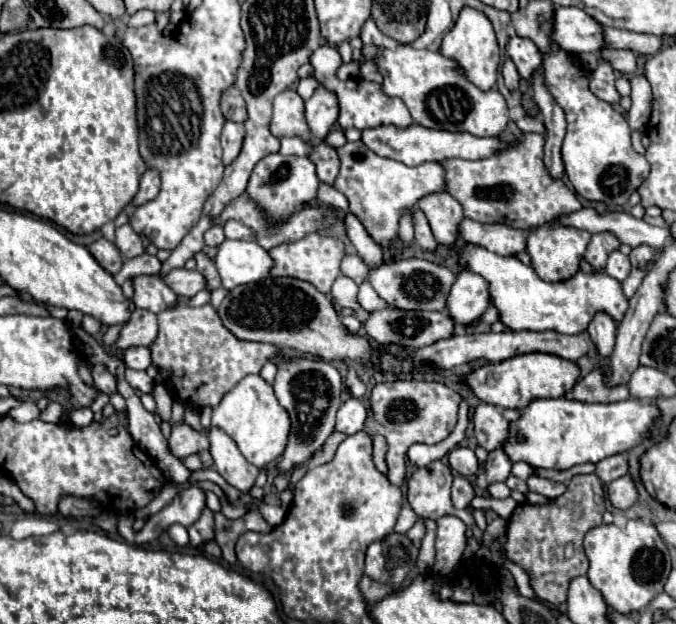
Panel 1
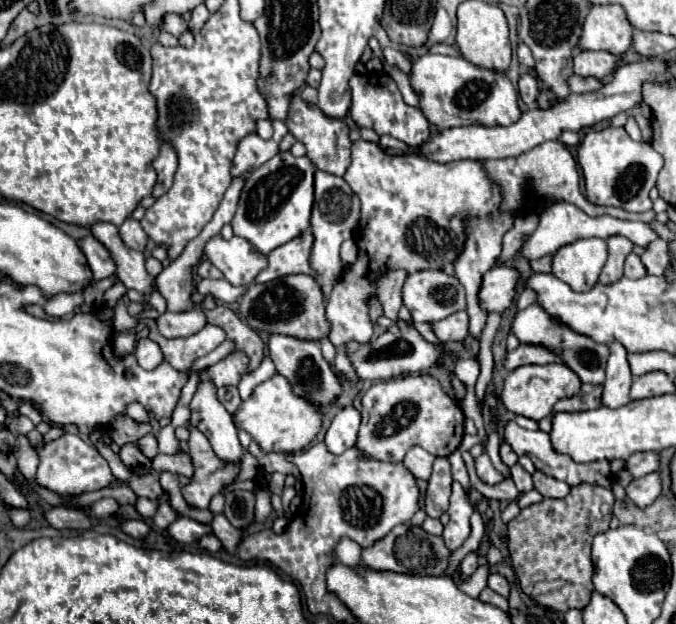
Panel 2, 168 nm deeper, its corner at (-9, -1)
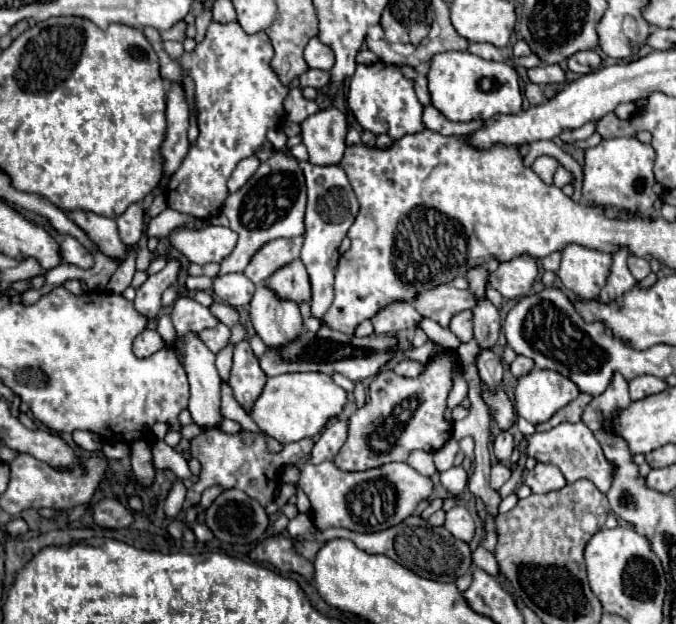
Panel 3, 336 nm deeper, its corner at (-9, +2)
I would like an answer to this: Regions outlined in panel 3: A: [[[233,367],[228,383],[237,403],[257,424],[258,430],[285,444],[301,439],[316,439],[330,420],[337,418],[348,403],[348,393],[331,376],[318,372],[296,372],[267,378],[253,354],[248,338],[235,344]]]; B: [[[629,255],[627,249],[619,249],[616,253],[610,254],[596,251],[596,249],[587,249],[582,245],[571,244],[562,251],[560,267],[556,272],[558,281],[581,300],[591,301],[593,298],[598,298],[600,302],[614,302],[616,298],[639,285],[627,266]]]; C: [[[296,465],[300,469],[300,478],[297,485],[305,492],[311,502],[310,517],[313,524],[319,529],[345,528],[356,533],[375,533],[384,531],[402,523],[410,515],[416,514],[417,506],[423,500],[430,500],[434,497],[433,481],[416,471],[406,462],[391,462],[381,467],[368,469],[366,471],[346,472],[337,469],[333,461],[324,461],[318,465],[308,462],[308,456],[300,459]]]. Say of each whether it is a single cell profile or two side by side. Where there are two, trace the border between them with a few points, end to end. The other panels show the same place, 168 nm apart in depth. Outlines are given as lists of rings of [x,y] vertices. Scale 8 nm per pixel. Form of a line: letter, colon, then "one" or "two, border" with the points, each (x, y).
A: two, border (267, 378), (260, 395), (252, 404), (249, 414)
B: two, border (612, 254), (609, 272), (605, 284), (600, 289), (598, 298)
C: one

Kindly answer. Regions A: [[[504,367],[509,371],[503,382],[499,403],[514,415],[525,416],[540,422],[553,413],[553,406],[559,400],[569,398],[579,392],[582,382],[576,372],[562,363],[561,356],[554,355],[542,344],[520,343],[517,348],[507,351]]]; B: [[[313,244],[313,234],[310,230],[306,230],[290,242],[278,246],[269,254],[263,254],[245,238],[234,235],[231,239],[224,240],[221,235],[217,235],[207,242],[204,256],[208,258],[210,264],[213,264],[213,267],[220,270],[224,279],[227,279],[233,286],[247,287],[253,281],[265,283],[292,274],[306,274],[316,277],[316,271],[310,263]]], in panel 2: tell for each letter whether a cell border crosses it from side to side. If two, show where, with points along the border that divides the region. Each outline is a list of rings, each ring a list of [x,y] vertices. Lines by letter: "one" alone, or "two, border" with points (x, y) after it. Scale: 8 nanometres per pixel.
A: two, border (561, 363), (524, 363), (509, 371)
B: two, border (266, 254), (267, 263), (256, 276), (256, 280)

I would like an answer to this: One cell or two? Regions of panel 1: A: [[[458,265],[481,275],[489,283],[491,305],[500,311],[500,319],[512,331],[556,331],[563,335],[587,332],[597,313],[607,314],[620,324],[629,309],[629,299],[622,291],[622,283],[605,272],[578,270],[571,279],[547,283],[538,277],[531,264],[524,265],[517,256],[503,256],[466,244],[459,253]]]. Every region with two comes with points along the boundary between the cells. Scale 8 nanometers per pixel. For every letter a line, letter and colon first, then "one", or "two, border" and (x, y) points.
A: one

